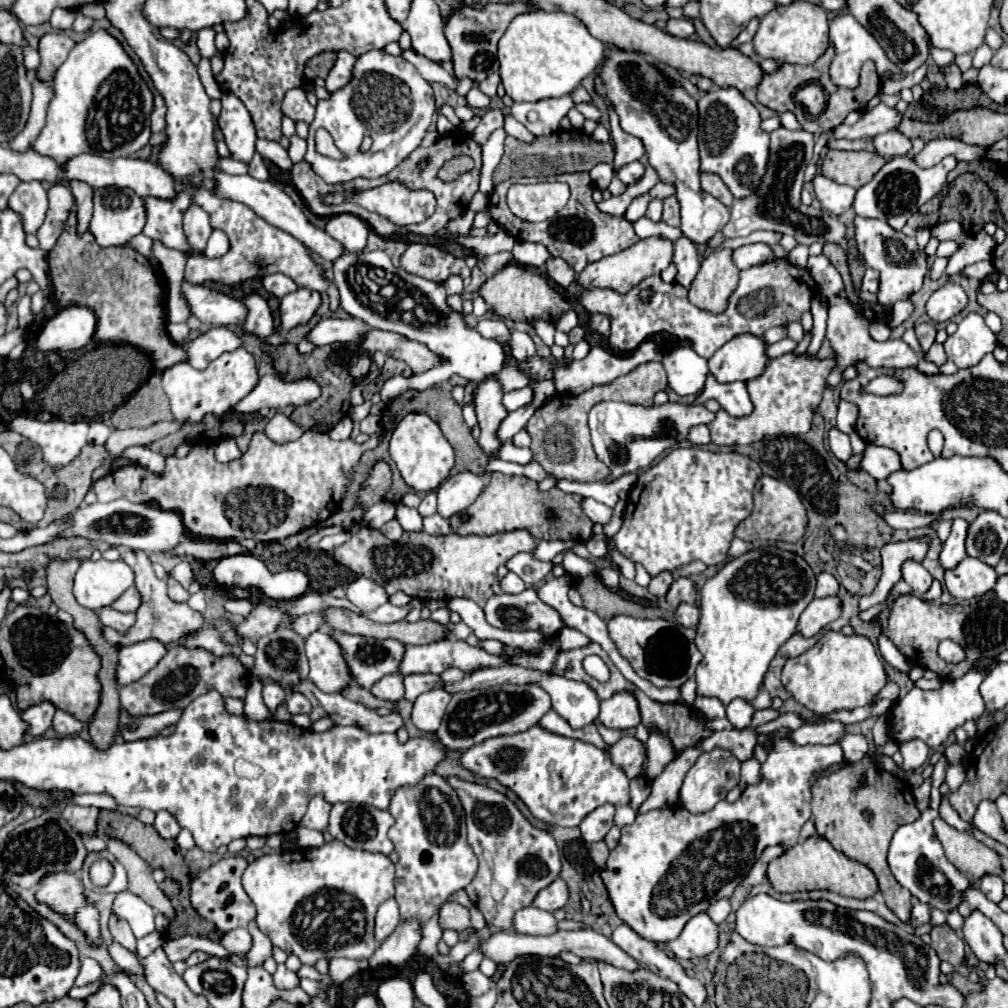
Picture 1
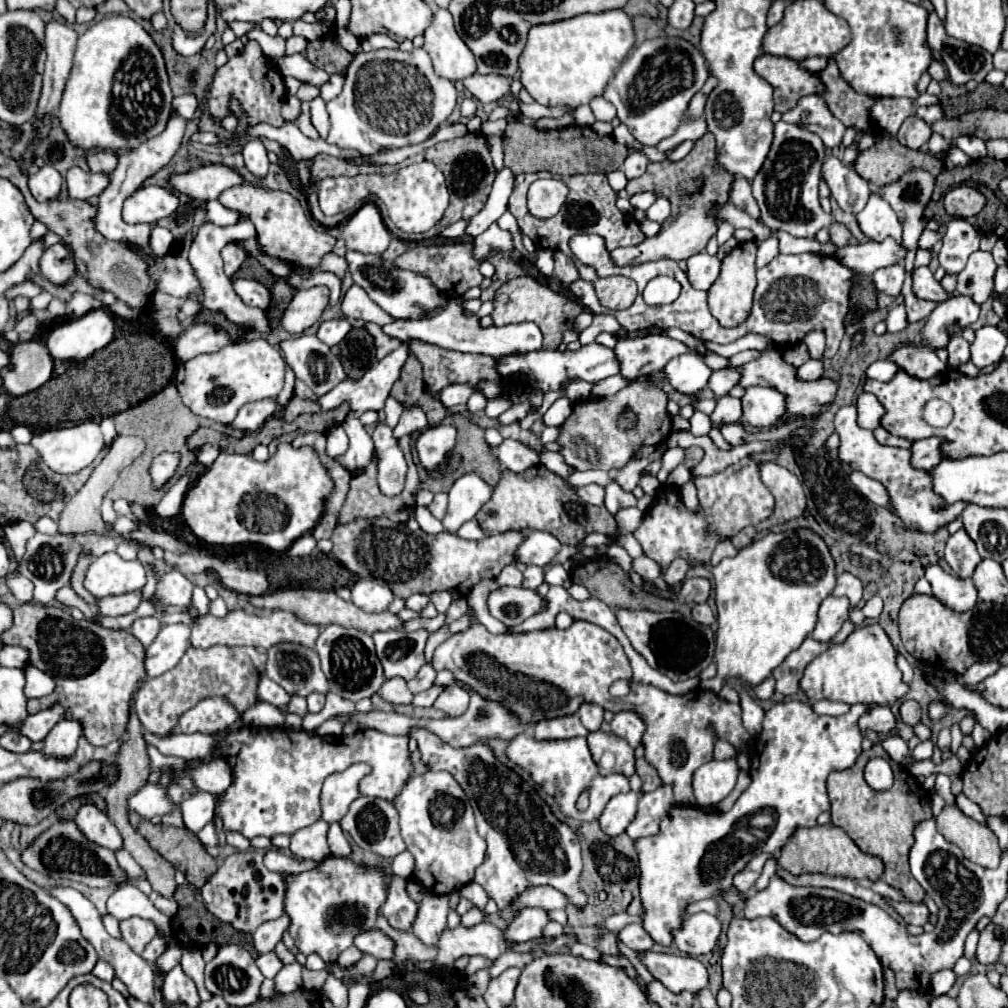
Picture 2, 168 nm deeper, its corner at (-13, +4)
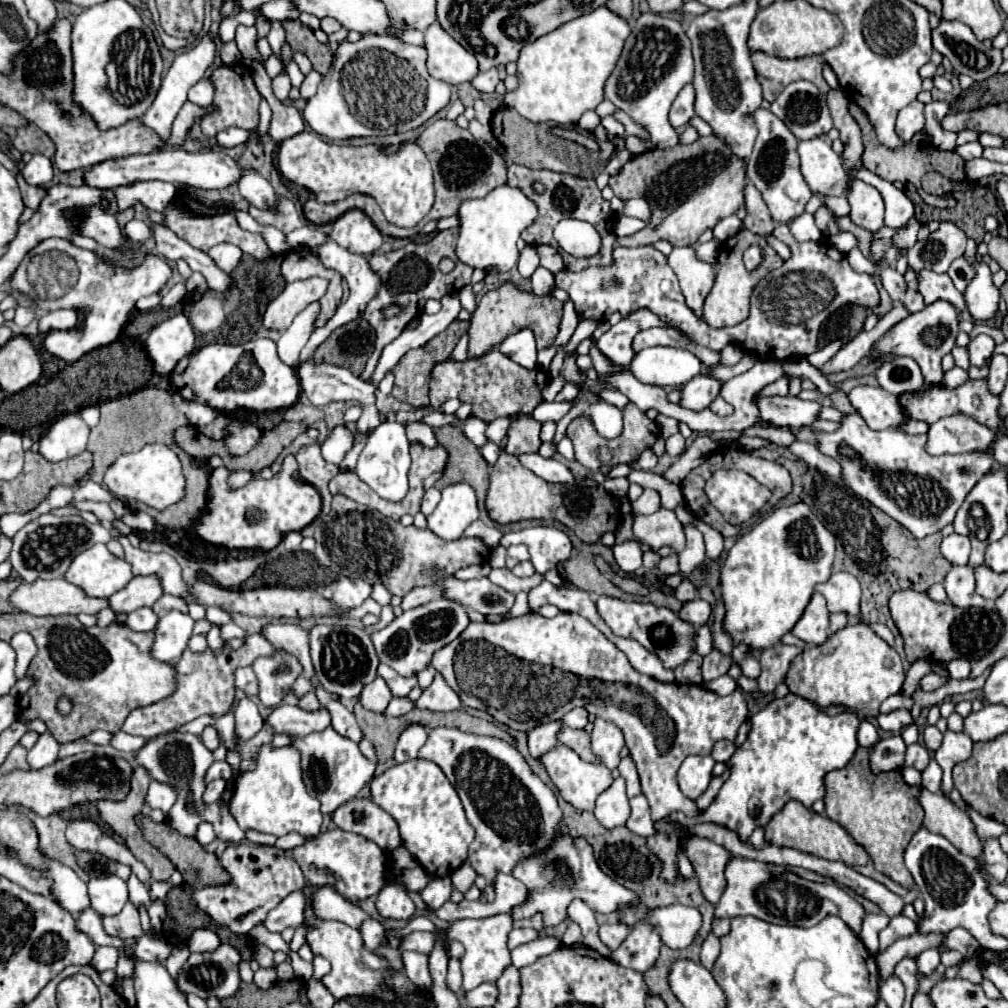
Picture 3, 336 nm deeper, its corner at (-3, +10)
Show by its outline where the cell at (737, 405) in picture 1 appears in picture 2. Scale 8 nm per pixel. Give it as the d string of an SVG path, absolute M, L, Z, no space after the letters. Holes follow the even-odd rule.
M747 388L743 400L743 422L755 428L773 428L787 420L785 394L773 388Z

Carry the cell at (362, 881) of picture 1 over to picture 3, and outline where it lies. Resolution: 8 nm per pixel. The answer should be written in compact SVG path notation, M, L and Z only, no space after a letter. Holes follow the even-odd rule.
M309 902L305 908L303 928L305 928L305 942L311 946L313 954L327 958L333 966L333 972L323 977L323 986L333 994L335 1000L347 996L379 996L383 1000L395 1000L395 994L383 986L383 978L393 970L387 966L385 958L379 958L373 952L363 950L363 940L357 930L339 922L319 920Z

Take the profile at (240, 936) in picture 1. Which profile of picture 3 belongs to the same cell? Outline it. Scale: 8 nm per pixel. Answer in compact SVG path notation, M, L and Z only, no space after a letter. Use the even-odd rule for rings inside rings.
M291 892L285 900L281 900L281 904L277 908L273 908L267 914L263 926L269 932L283 932L289 926L297 928L305 918L303 908L305 908L305 894L303 892Z

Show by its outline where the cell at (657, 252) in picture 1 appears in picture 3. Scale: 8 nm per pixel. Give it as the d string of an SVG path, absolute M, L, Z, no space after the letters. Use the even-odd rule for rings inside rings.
M713 134L699 136L689 146L677 144L675 148L647 150L633 156L617 176L611 176L609 186L617 198L645 198L653 210L643 230L617 238L619 246L637 248L659 240L667 240L671 246L691 246L705 230L743 206L745 162L733 156Z

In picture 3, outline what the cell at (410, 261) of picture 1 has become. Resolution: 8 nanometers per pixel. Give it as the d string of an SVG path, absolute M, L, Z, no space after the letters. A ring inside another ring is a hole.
M449 228L449 230L443 230L439 232L433 240L425 242L425 244L415 244L415 242L409 242L407 246L399 248L399 250L391 250L387 254L373 254L369 264L371 268L381 276L381 288L379 288L379 294L367 304L367 310L363 312L363 318L375 328L377 332L377 340L375 340L375 350L371 354L371 358L367 360L367 366L361 374L361 378L369 378L375 364L377 364L377 358L383 350L385 344L389 344L391 340L395 340L403 328L407 326L409 320L417 318L419 312L423 310L425 302L427 300L441 300L445 294L453 294L453 292L459 292L465 284L471 282L471 274L473 274L473 268L469 268L467 264L463 264L457 256L455 256L455 242L457 242L457 236L459 236L459 230L457 228ZM443 258L451 258L455 262L455 270L449 272L449 274L443 274L439 270L439 262ZM387 304L401 304L401 306L407 306L407 312L405 314L399 314L395 318L381 318L379 310Z

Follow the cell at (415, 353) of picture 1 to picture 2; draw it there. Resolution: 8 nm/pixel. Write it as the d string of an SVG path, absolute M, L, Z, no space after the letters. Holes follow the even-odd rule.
M409 342L411 344L411 352L421 360L423 364L423 374L425 374L425 386L427 390L437 396L445 386L449 384L471 384L477 386L483 380L493 380L493 382L501 382L505 384L505 378L497 372L497 360L491 356L483 356L483 354L465 354L465 352L455 352L455 350L445 350L439 346L429 346L425 342Z

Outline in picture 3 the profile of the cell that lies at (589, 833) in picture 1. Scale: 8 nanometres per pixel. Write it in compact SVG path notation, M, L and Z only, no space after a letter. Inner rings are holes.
M617 778L599 798L595 806L595 818L605 828L617 828L627 822L631 814L629 798L625 794L625 780Z

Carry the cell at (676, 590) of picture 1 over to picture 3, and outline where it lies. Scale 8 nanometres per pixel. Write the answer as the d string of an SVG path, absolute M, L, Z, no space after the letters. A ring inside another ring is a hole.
M689 578L681 580L681 584L675 590L675 598L681 600L681 602L689 602L689 600L697 598L697 590L695 590L695 586L693 586L693 582Z

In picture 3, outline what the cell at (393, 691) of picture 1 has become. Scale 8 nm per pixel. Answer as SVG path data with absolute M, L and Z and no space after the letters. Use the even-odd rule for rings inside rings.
M377 676L371 684L367 684L361 692L361 702L367 710L373 710L373 712L383 712L387 708L387 704L391 702L391 690L387 688L387 682Z

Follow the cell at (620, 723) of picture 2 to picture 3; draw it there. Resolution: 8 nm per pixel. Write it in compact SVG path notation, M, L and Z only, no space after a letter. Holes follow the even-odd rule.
M597 718L595 728L591 732L591 742L593 742L593 752L605 762L605 766L609 770L617 768L617 764L621 760L619 752L625 746L623 732L615 724L611 724L603 718Z

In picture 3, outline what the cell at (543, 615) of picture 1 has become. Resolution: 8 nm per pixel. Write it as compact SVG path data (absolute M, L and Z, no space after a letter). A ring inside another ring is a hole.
M447 576L443 580L445 596L473 608L481 614L505 614L515 604L515 594L503 590L501 586L493 584L489 578L479 580L455 580Z

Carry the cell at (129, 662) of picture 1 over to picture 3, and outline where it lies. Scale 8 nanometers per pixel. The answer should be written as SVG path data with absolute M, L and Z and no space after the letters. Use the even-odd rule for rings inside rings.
M177 610L167 612L159 618L155 628L155 642L151 646L151 656L159 662L175 662L193 634L193 620L189 614Z

